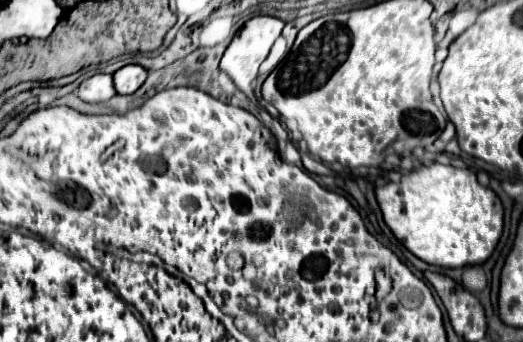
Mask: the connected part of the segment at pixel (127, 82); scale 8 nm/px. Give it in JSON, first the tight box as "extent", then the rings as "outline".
{"extent":[114,64,148,94],"outline":[[[138,64],[124,66],[114,72],[114,88],[118,90],[118,94],[134,94],[146,82],[146,76],[148,72]]]}

